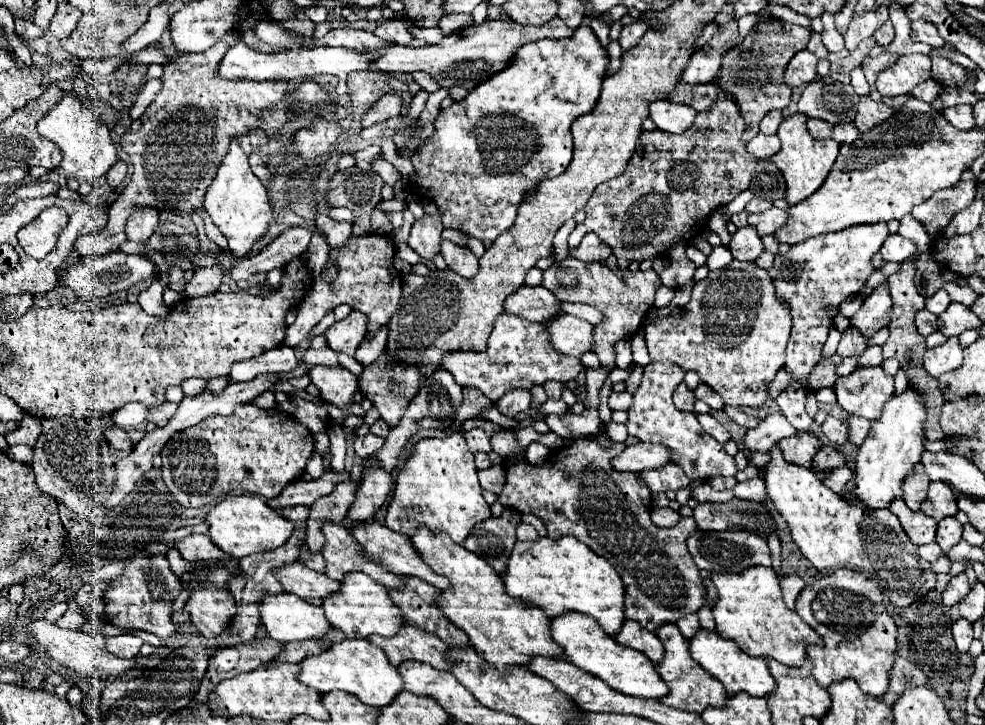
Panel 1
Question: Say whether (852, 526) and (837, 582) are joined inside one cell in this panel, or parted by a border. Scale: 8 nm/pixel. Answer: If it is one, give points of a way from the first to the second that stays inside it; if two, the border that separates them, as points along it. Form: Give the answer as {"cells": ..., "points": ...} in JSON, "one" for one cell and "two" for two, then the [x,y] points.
{"cells":"two","points":[[833,570],[837,568],[849,567],[859,572],[866,573],[868,577],[873,577],[874,579],[880,581]]}

